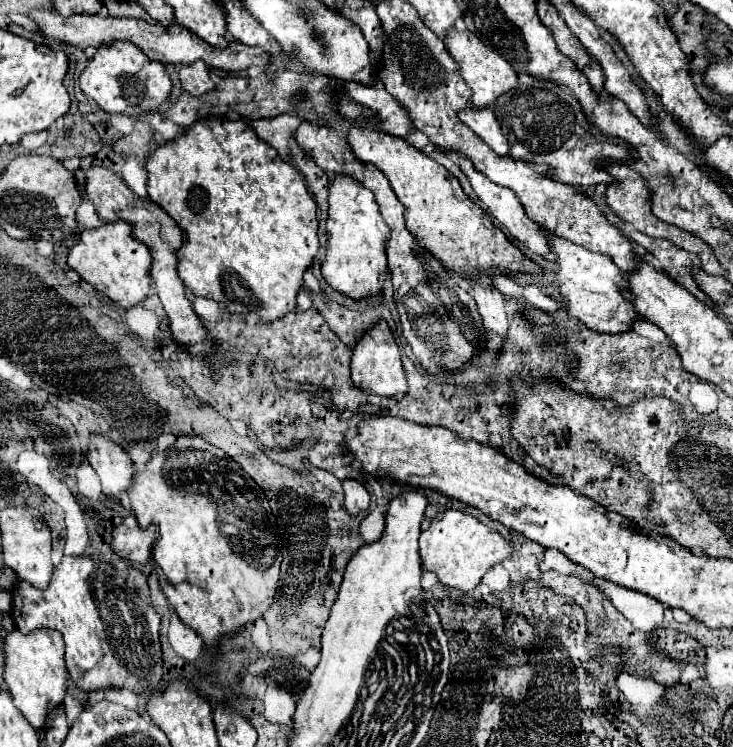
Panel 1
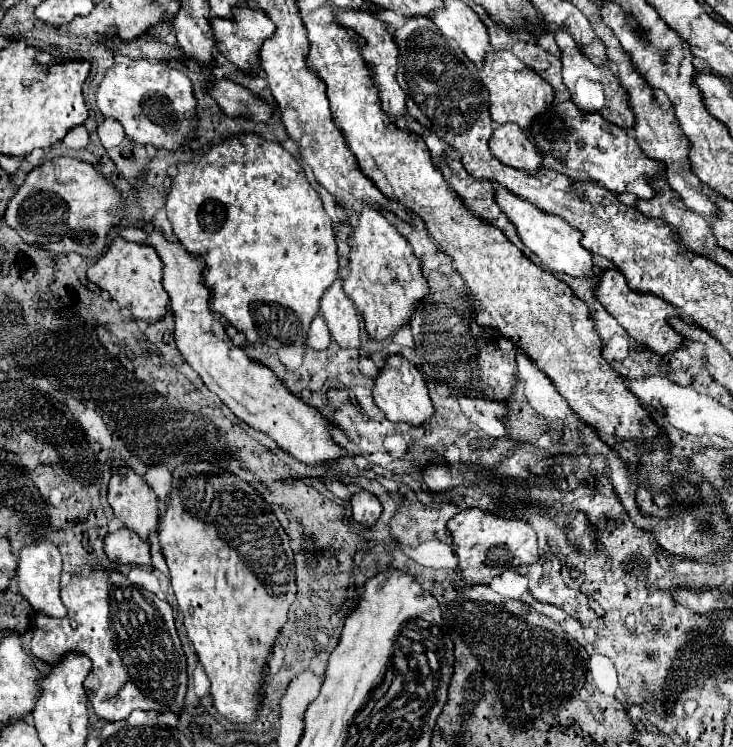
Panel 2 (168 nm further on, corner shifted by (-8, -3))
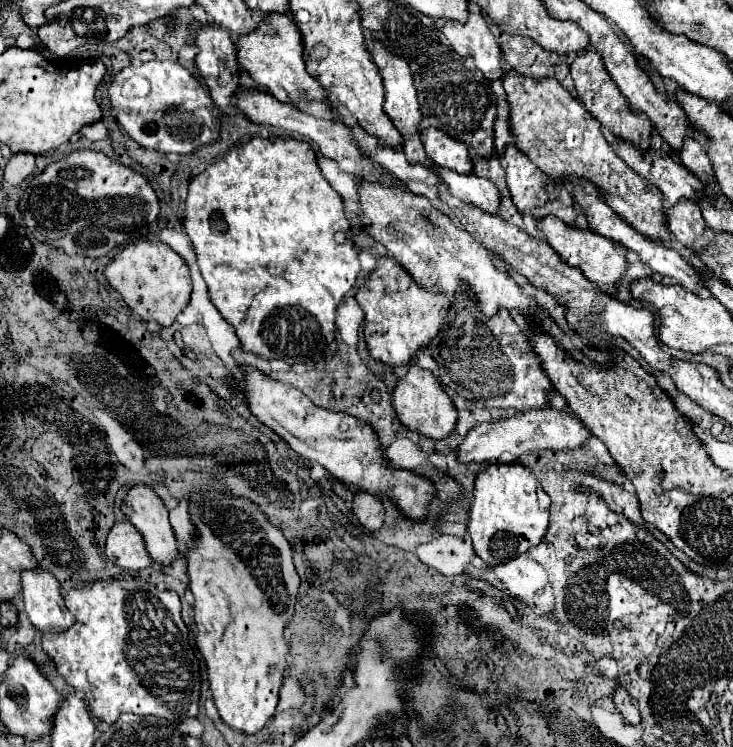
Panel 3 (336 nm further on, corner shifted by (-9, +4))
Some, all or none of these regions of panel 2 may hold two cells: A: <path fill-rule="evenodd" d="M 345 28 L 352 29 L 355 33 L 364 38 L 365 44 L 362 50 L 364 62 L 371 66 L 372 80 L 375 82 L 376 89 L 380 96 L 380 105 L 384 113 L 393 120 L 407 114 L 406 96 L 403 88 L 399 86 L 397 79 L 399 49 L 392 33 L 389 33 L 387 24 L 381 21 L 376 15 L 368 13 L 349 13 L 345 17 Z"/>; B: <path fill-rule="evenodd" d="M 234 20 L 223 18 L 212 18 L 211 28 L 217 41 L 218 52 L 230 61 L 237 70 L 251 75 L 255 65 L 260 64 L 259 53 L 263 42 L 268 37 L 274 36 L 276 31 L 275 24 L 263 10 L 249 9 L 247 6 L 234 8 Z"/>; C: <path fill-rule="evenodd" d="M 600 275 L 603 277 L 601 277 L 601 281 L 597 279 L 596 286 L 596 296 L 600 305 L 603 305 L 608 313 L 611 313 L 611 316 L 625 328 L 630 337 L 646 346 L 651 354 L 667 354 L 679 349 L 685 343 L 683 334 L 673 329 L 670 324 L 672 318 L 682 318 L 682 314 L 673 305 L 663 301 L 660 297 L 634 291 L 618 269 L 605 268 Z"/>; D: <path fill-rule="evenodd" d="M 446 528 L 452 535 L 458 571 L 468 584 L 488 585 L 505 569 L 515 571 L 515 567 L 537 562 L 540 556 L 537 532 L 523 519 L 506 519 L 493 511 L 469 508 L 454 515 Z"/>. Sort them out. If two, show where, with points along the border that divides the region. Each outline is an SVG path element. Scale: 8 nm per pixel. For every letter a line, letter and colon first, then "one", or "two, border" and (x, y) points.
A: one
B: one
C: one
D: one

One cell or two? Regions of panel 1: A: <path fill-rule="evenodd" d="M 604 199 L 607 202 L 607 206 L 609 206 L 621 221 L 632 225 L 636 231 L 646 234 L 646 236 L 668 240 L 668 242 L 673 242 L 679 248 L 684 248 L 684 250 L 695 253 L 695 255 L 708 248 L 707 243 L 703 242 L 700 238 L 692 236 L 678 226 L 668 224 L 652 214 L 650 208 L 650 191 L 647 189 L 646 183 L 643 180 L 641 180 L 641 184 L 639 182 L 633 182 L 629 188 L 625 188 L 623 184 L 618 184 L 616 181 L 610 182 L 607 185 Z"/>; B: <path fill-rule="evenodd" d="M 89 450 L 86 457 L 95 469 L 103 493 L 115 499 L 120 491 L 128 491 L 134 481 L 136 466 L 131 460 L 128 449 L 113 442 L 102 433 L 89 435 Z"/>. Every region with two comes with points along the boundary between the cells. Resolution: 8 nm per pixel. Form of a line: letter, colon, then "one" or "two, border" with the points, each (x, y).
A: one
B: one

